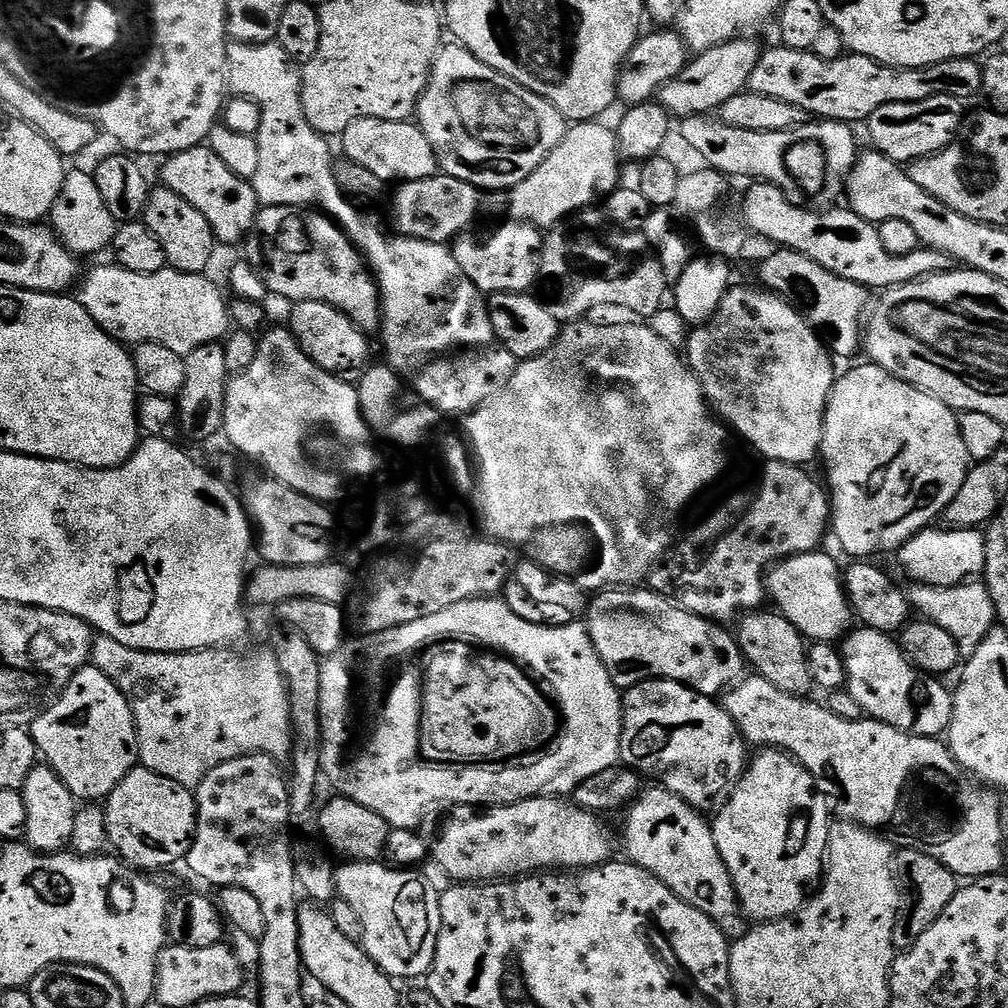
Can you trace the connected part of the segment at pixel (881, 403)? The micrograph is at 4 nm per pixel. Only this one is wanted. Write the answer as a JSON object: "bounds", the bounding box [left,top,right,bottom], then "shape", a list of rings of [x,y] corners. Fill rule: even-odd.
{"bounds":[819,362,970,558],"shape":[[[863,362],[857,368],[852,368],[848,373],[837,375],[836,383],[832,385],[830,394],[828,395],[828,405],[826,406],[826,414],[824,415],[824,429],[822,430],[822,438],[820,439],[820,455],[819,459],[824,460],[824,472],[828,475],[828,480],[826,479],[826,491],[830,497],[830,532],[831,535],[836,535],[836,540],[845,548],[846,551],[852,555],[852,558],[876,558],[879,552],[892,552],[895,553],[899,548],[901,548],[911,536],[917,536],[919,532],[924,531],[925,528],[929,527],[933,523],[932,520],[939,517],[943,512],[948,509],[950,502],[954,502],[954,494],[958,494],[958,490],[962,490],[962,482],[966,482],[966,474],[968,473],[970,467],[970,461],[968,455],[966,454],[966,445],[962,443],[962,434],[960,433],[960,422],[957,413],[953,412],[951,408],[947,408],[942,402],[938,402],[938,398],[934,398],[928,392],[923,392],[921,388],[915,388],[910,386],[906,382],[902,382],[898,378],[894,378],[886,370],[882,370],[878,365],[871,362]]]}

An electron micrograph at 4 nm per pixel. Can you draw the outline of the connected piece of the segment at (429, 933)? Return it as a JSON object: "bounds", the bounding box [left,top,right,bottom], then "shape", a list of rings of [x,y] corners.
{"bounds":[335,862,440,981],"shape":[[[344,862],[335,869],[335,895],[341,900],[345,900],[347,904],[354,910],[354,914],[358,914],[358,922],[360,923],[360,931],[362,933],[362,947],[368,953],[368,957],[379,966],[381,972],[393,981],[412,980],[415,976],[420,978],[427,977],[432,971],[432,963],[436,957],[436,943],[438,942],[438,934],[440,933],[440,898],[439,895],[424,885],[424,880],[412,870],[401,870],[389,866],[384,862]]]}

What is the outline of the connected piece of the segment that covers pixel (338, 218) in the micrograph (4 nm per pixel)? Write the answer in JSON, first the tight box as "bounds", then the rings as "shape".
{"bounds":[228,42,517,418],"shape":[[[275,42],[271,44],[237,44],[229,43],[228,46],[228,92],[232,96],[241,96],[247,100],[253,100],[260,107],[260,125],[256,131],[256,145],[258,146],[258,174],[254,174],[252,179],[252,189],[256,191],[256,199],[261,205],[269,208],[298,208],[301,210],[315,210],[328,217],[333,224],[337,224],[344,235],[348,237],[348,241],[356,246],[356,251],[364,257],[367,267],[376,278],[376,284],[380,288],[380,326],[379,335],[384,335],[384,356],[387,367],[391,368],[401,381],[411,391],[415,392],[421,400],[425,400],[428,405],[435,408],[441,414],[449,412],[452,416],[463,418],[469,413],[484,407],[485,404],[495,401],[497,397],[503,393],[504,388],[510,382],[510,378],[516,373],[517,359],[510,354],[510,350],[506,350],[504,345],[500,343],[500,339],[494,334],[494,326],[490,322],[490,314],[488,313],[488,302],[485,293],[479,292],[474,286],[474,282],[470,282],[470,278],[466,278],[466,274],[462,274],[462,266],[458,266],[458,262],[452,256],[451,247],[435,244],[434,242],[426,242],[425,240],[414,240],[409,236],[399,234],[391,234],[380,232],[380,228],[372,220],[367,220],[363,216],[361,209],[357,207],[353,201],[341,192],[336,185],[336,174],[334,171],[334,155],[332,156],[332,148],[327,139],[314,130],[314,126],[310,126],[310,122],[306,122],[306,114],[302,110],[302,79],[301,69],[298,67],[297,61],[290,58],[290,54],[286,54],[286,50],[282,50],[282,46]]]}

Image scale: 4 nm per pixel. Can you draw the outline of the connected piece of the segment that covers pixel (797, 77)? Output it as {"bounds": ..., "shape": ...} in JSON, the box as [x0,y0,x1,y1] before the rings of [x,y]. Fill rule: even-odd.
{"bounds":[747,46,982,122],"shape":[[[775,46],[769,50],[761,51],[760,60],[748,79],[747,91],[760,94],[766,98],[777,99],[778,102],[789,103],[790,106],[801,108],[809,117],[820,120],[839,120],[853,122],[852,120],[867,121],[874,110],[894,102],[922,102],[931,96],[949,96],[968,102],[971,96],[979,97],[982,92],[982,67],[975,59],[947,60],[938,62],[934,66],[925,68],[887,68],[884,64],[874,62],[865,56],[845,54],[836,60],[823,60],[810,50],[794,50],[783,46]]]}

